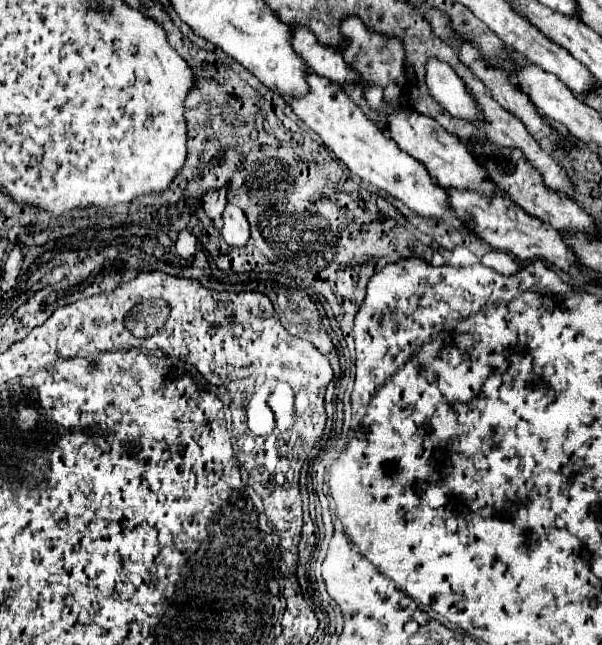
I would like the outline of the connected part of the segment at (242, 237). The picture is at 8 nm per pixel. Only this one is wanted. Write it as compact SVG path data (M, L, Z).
M228 203L222 215L222 221L224 221L222 237L230 247L244 247L250 241L250 225L240 207Z

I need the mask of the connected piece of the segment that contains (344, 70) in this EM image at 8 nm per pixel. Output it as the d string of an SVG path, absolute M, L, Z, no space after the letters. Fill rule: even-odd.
M296 27L292 45L296 53L308 63L308 67L312 67L314 73L326 79L332 79L334 83L348 83L358 79L358 75L346 67L346 63L342 61L342 55L336 49L318 45L312 31L304 27Z

